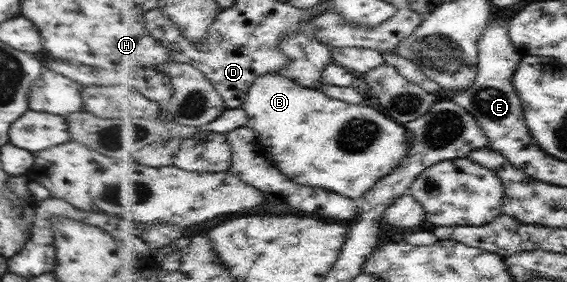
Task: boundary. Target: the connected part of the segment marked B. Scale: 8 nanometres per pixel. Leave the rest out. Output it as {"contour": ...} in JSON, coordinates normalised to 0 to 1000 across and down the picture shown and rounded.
{"contour":[[[492,248],[455,273],[453,294],[441,316],[434,387],[443,429],[441,447],[455,461],[455,472],[460,475],[462,514],[467,514],[469,528],[476,528],[476,543],[483,543],[483,564],[490,571],[497,610],[503,610],[515,638],[522,638],[527,652],[540,652],[540,660],[554,660],[557,667],[561,660],[564,667],[582,667],[584,681],[596,681],[605,695],[638,713],[642,695],[649,691],[646,681],[658,677],[660,660],[667,645],[672,645],[677,624],[695,617],[723,560],[727,496],[716,443],[700,433],[693,415],[670,397],[670,390],[663,390],[663,383],[649,369],[621,369],[608,355],[593,351],[568,316],[543,312],[540,301],[529,298],[524,284],[504,270],[503,259],[492,255]]]}

